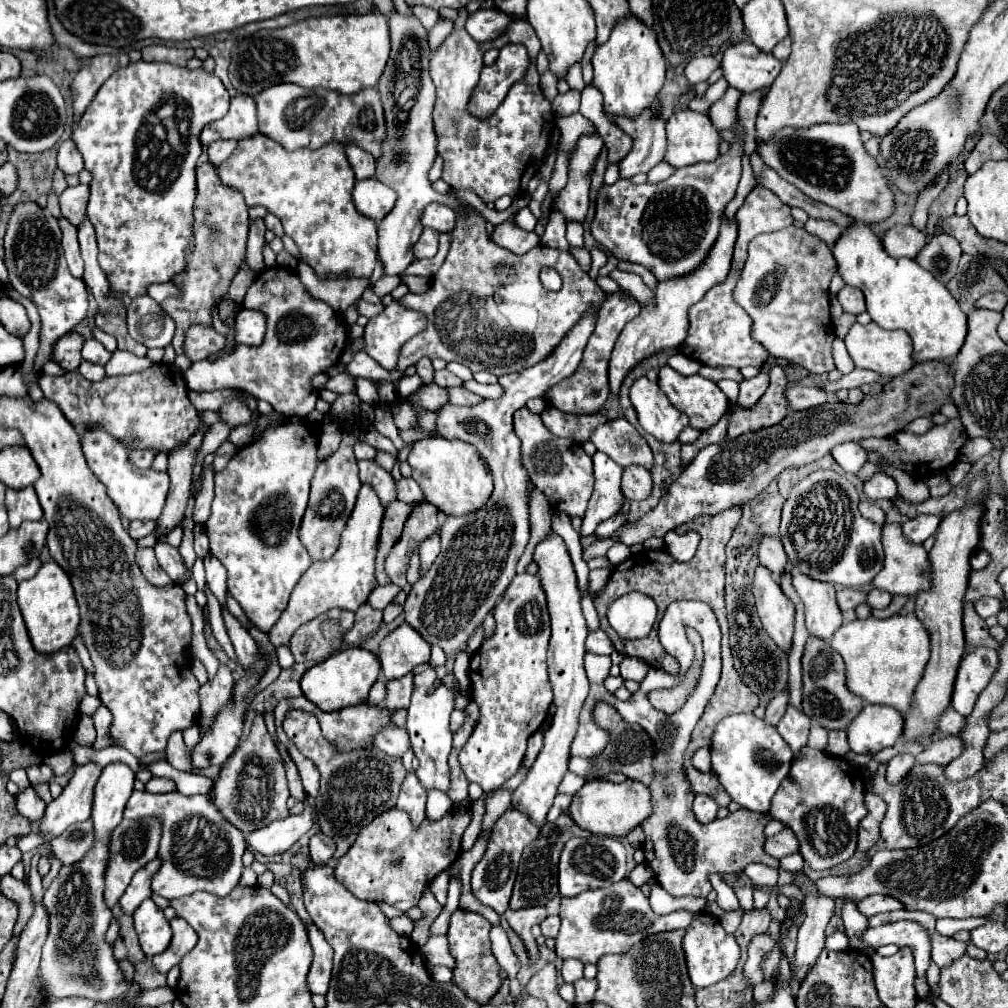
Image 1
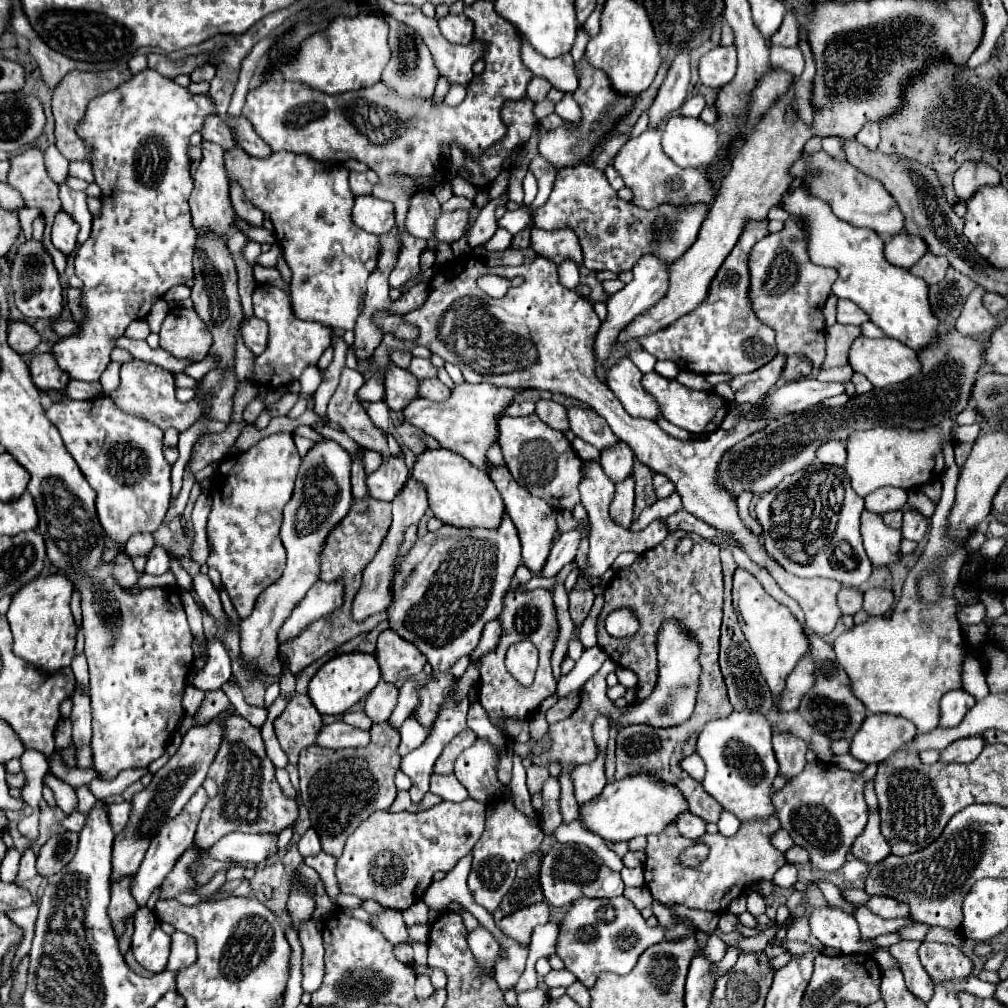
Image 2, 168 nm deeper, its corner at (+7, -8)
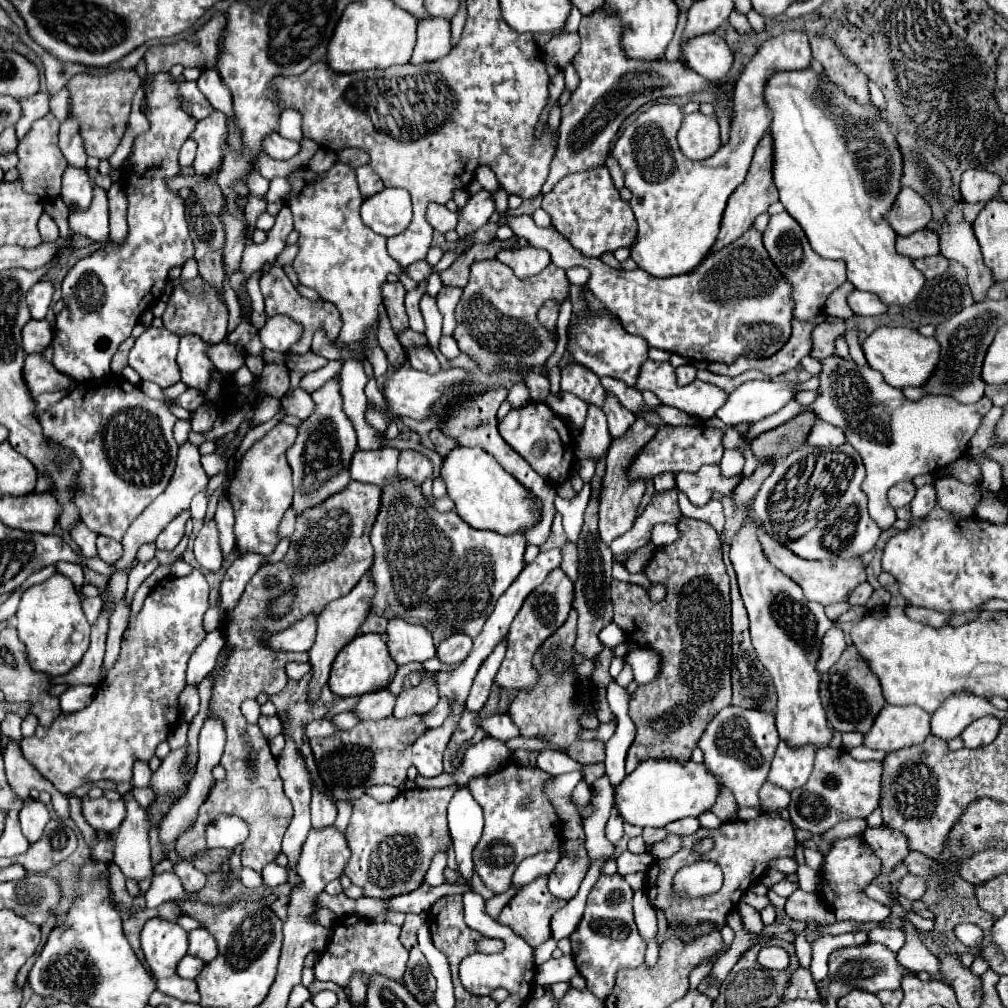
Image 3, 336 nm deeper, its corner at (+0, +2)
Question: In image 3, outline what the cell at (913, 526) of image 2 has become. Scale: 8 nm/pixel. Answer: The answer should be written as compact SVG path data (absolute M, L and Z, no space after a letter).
M923 485L917 489L915 499L911 501L911 515L913 519L927 519L935 507L935 487Z

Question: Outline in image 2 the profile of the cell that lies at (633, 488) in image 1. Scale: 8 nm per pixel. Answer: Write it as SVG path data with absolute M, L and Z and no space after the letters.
M618 441L600 453L600 463L612 481L622 481L626 473L632 473L634 453L624 441Z

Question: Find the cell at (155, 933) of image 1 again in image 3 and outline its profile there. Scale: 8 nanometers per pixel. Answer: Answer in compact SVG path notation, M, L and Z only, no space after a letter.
M153 917L145 923L141 931L141 949L149 963L151 973L157 979L157 989L169 997L175 997L183 1003L199 1003L199 991L195 980L181 979L175 975L177 963L187 955L187 931L183 931L177 923L165 921L161 917Z

